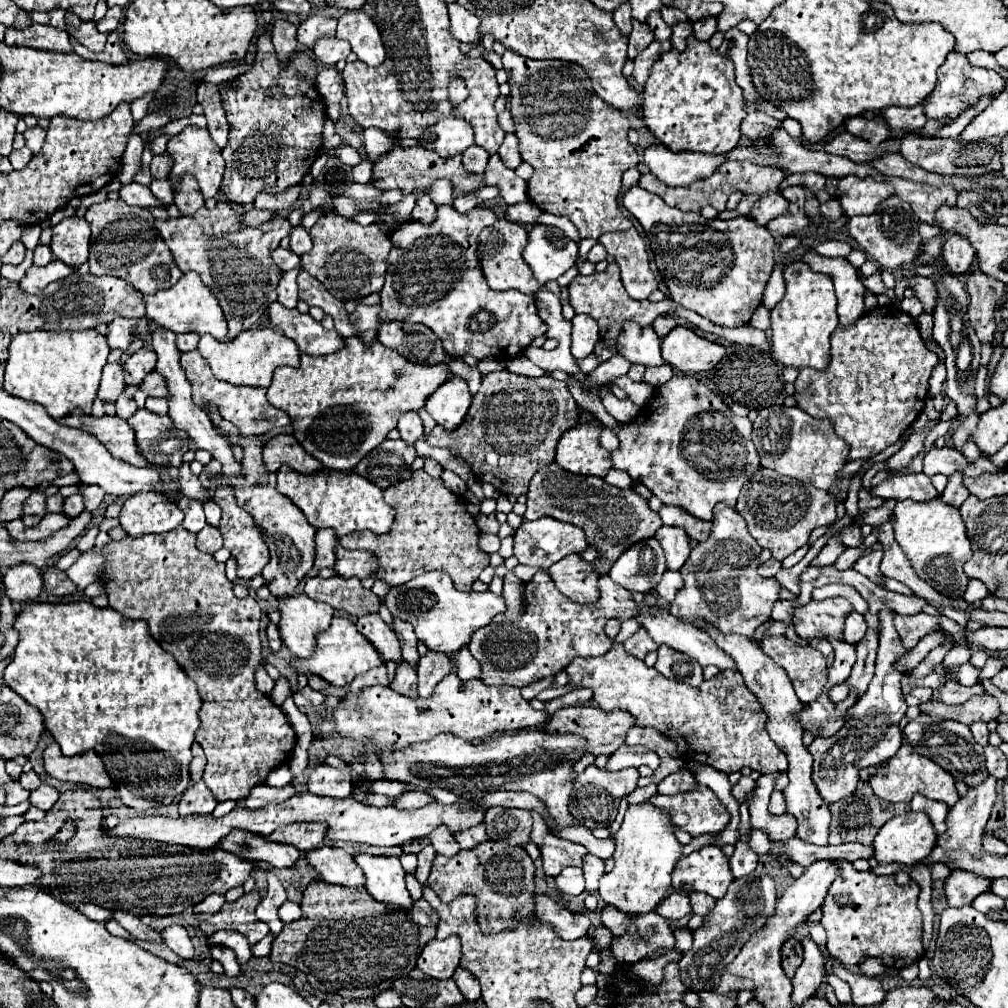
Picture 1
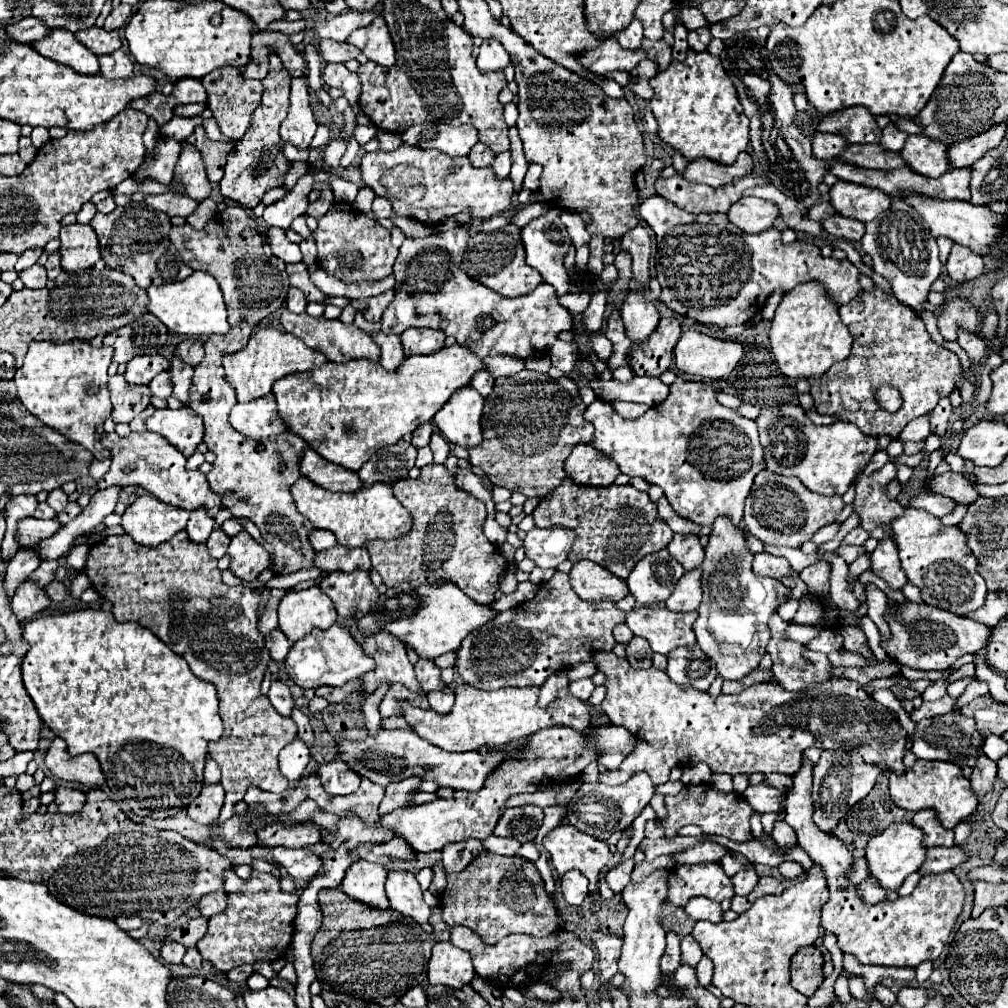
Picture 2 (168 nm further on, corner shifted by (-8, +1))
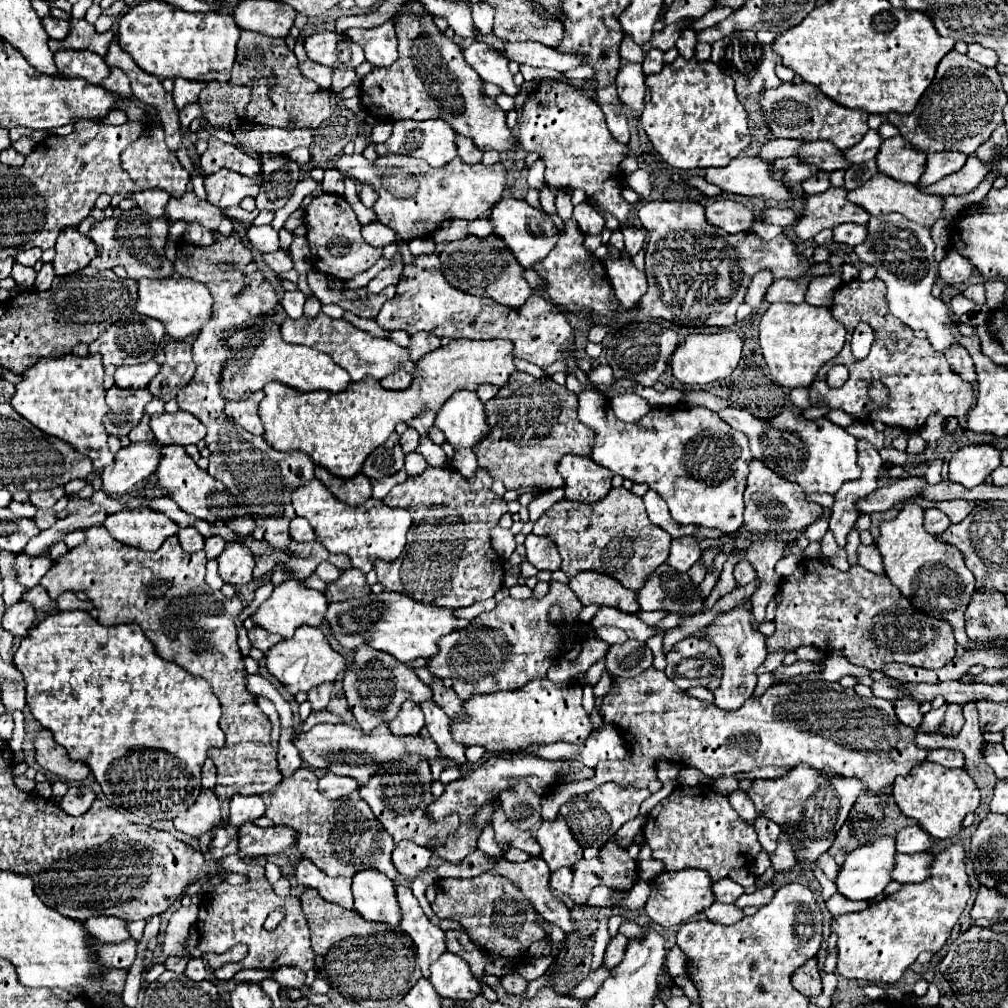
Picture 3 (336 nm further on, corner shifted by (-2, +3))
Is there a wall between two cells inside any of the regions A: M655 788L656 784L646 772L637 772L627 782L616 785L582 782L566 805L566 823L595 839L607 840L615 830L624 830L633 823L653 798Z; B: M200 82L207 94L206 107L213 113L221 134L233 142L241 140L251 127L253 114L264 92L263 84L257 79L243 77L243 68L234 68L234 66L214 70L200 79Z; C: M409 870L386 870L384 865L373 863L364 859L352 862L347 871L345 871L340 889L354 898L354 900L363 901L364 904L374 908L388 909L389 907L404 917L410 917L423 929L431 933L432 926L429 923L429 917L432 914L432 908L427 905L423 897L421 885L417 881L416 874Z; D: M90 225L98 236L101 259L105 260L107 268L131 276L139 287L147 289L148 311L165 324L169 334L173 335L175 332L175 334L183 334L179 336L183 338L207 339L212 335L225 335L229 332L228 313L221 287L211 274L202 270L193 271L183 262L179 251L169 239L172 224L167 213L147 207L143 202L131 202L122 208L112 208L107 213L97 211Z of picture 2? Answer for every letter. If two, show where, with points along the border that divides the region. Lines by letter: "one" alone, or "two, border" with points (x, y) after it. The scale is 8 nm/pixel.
A: one
B: one
C: two, border (388, 871), (386, 873), (384, 890), (390, 906)
D: two, border (194, 271), (179, 281), (151, 285), (146, 288)

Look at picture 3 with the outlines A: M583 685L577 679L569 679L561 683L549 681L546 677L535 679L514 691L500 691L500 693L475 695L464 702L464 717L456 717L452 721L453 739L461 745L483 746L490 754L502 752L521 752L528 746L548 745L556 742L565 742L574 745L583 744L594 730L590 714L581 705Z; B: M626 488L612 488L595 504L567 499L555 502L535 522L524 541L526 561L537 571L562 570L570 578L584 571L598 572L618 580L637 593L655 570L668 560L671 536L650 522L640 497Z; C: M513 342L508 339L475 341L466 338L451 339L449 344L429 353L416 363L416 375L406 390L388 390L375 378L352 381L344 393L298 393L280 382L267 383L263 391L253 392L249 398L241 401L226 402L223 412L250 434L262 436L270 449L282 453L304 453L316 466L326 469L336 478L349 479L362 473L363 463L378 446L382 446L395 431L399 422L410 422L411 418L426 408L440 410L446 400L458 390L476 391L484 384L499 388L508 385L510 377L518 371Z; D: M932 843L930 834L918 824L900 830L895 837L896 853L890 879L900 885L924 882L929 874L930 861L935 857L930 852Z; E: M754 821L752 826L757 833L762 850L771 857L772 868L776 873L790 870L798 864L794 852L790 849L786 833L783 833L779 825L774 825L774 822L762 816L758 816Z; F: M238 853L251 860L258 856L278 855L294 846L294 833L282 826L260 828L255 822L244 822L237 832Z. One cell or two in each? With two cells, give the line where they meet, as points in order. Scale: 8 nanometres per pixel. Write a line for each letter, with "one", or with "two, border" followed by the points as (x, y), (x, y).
A: one
B: two, border (532, 533), (545, 536), (556, 547), (561, 559), (560, 568)
C: two, border (263, 391), (264, 395), (257, 406), (257, 416), (263, 427), (262, 435)
D: two, border (929, 851), (912, 853), (896, 853)
E: two, border (782, 833), (779, 835), (772, 857)
F: one

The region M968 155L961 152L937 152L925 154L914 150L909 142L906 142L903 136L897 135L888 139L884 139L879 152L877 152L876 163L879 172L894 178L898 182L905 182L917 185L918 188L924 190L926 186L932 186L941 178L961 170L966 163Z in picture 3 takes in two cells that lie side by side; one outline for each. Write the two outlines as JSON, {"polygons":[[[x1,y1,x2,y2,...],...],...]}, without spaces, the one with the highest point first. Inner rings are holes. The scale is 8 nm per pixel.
{"polygons":[[[897,135,884,139,876,163,879,172,898,182,916,185,925,170,926,159,925,153,914,150,903,136]],[[937,152,926,154,925,170,917,187,924,190,926,186,932,186,941,178,961,170,961,167,966,163,968,155,961,152]]]}

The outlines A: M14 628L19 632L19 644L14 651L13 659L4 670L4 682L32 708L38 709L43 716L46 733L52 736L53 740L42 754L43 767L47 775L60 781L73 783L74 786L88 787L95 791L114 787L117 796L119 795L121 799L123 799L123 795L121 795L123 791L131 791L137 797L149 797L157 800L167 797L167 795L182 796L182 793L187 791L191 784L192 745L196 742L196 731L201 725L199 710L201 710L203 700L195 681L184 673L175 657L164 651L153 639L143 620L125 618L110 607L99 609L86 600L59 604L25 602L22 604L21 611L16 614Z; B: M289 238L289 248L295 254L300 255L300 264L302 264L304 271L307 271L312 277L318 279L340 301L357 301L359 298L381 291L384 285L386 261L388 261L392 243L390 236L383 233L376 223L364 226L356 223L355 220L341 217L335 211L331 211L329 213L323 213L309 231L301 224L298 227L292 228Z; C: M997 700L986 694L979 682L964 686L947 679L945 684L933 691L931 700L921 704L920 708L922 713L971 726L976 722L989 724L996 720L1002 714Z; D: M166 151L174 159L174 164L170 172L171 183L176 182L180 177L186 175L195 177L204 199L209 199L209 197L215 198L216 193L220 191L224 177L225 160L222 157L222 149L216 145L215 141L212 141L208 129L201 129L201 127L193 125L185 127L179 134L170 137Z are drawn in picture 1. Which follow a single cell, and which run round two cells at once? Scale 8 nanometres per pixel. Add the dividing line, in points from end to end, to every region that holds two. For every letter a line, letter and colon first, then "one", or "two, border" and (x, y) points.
A: two, border (53, 741), (65, 755), (69, 756), (92, 750), (101, 759), (113, 786)
B: two, border (308, 231), (312, 246), (300, 256)
C: two, border (986, 694), (974, 694), (960, 704), (945, 704), (933, 699), (931, 700)
D: one

